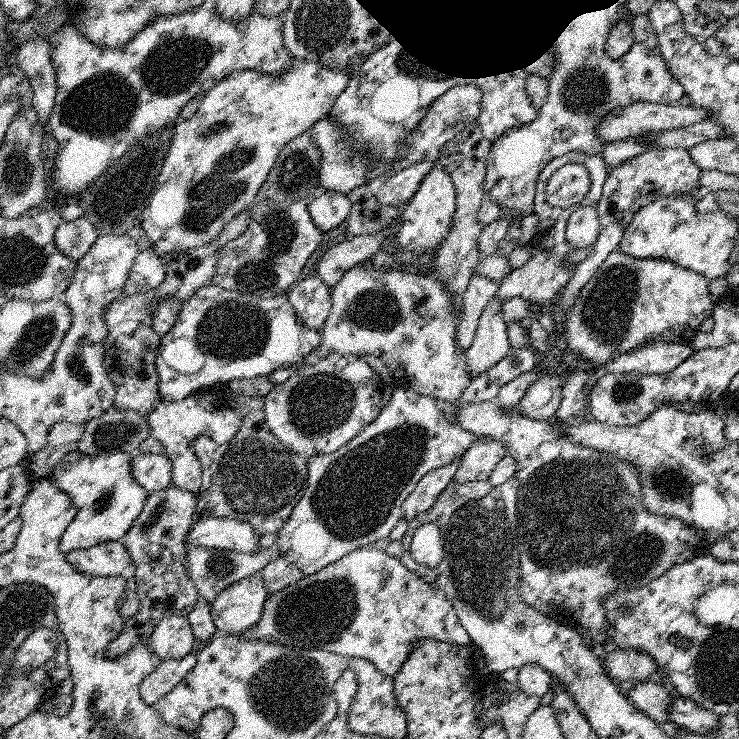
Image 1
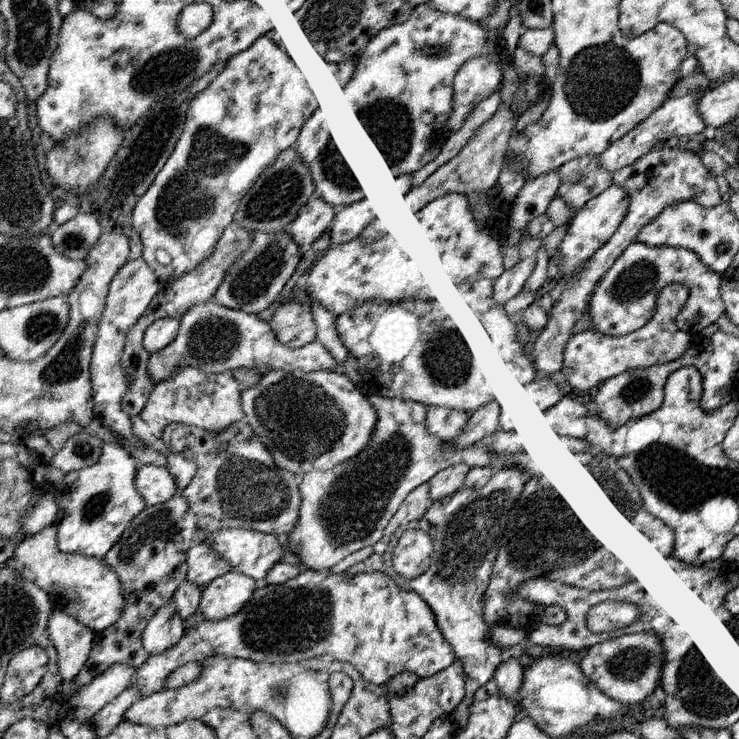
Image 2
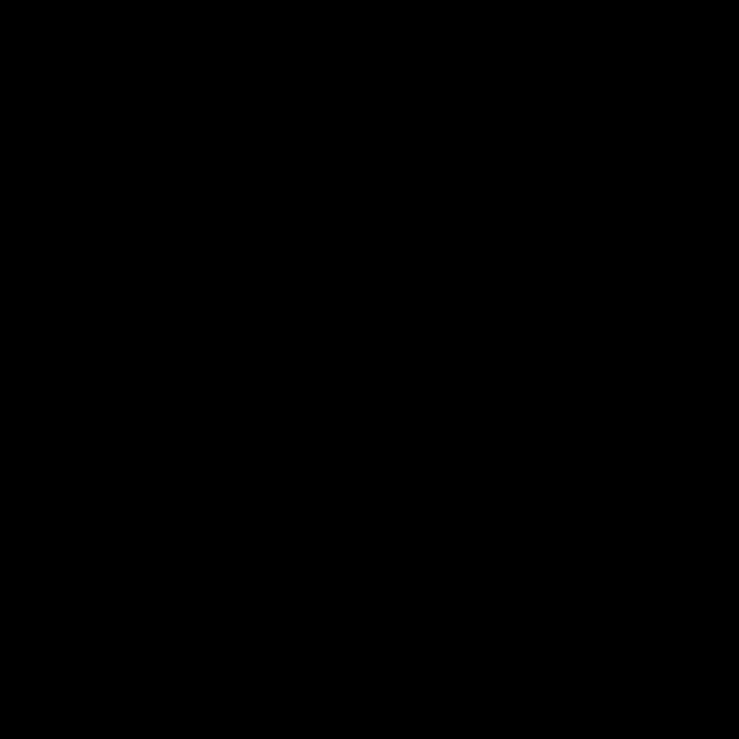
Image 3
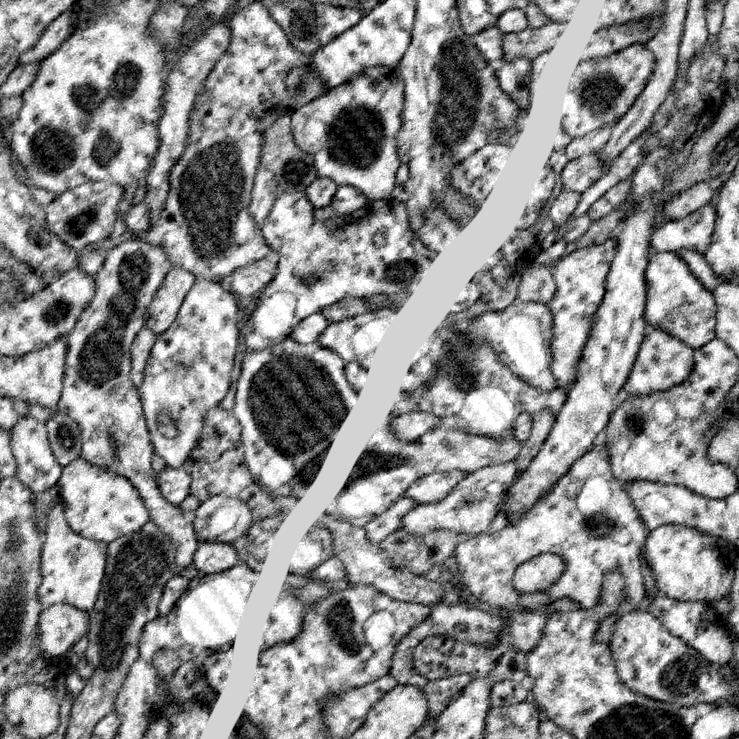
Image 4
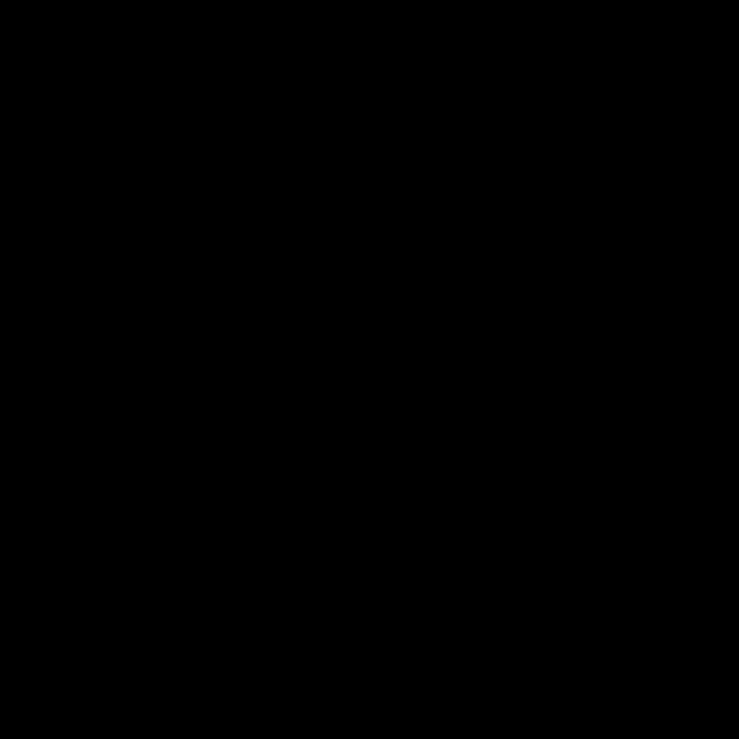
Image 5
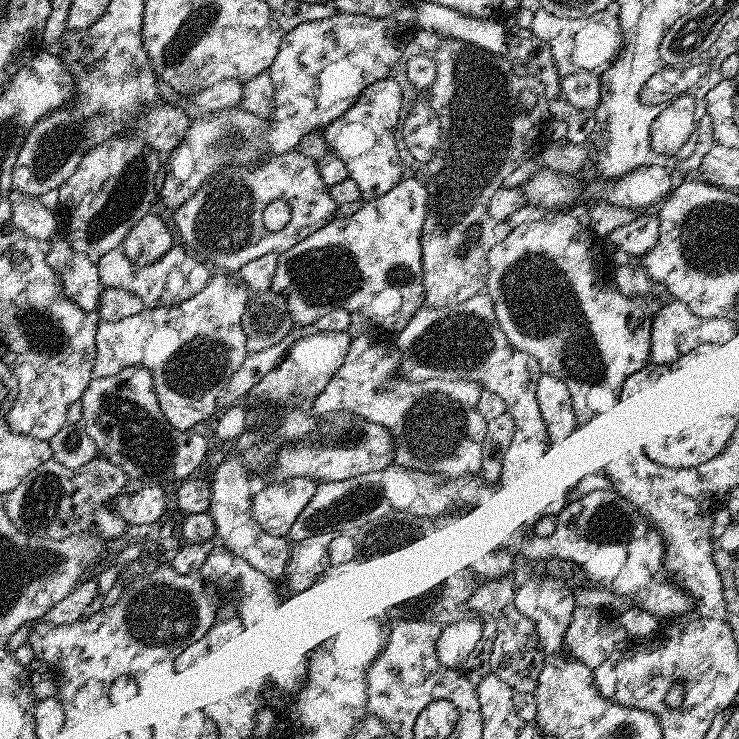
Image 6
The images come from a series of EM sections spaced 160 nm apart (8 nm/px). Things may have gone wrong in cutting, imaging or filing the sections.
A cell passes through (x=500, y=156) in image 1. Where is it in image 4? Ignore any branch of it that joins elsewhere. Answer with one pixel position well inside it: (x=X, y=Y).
(x=591, y=95)

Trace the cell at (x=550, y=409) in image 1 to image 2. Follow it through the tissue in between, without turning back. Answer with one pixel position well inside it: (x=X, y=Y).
(x=541, y=395)

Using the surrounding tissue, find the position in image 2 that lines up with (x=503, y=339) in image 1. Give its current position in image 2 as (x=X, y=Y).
(x=510, y=334)

